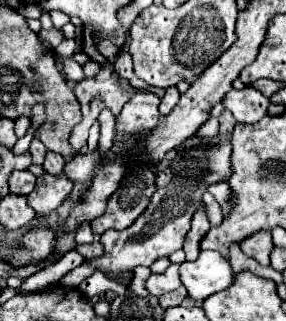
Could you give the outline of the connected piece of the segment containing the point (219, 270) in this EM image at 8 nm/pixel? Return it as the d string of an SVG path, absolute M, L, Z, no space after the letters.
M201 251L195 261L181 263L179 273L193 301L203 301L233 283L231 265L217 251Z

